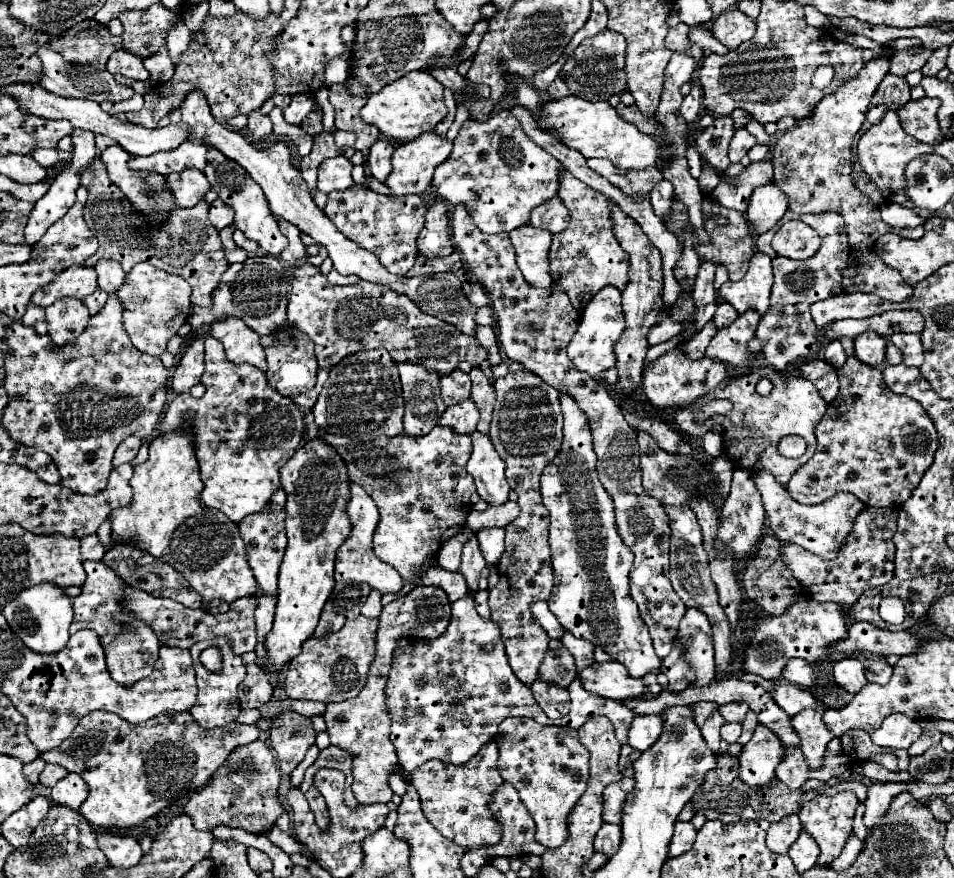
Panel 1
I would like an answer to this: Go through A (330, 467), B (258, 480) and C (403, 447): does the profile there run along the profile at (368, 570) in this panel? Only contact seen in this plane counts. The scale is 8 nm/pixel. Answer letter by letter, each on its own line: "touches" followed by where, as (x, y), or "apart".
A: touches (347, 536)
B: apart
C: touches (374, 531)

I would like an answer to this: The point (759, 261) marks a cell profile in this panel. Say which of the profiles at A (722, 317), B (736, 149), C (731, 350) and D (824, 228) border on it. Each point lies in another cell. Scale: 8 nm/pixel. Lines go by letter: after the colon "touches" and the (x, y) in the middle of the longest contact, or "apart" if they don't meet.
A: touches (731, 305)
B: apart
C: touches (751, 310)
D: touches (773, 276)

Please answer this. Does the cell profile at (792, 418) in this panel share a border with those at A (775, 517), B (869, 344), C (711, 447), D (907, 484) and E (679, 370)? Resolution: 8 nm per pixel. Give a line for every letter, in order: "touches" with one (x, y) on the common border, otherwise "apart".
A: touches (774, 478)
B: apart
C: touches (722, 444)
D: touches (815, 447)
E: touches (703, 394)

